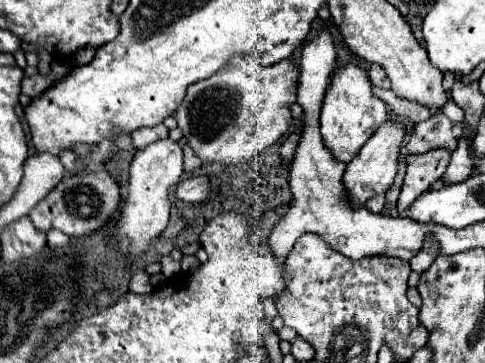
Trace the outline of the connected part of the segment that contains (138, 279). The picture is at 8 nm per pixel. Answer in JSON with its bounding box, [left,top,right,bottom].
[130,272,152,294]

